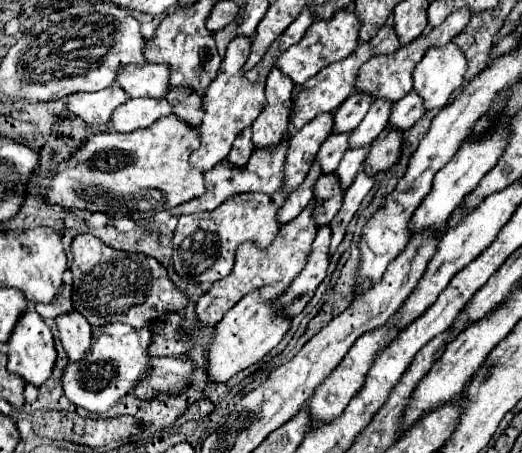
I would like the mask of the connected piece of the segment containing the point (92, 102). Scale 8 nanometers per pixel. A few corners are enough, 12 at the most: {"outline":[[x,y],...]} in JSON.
{"outline":[[110,85],[72,93],[64,103],[88,125],[104,125],[128,95]]}

